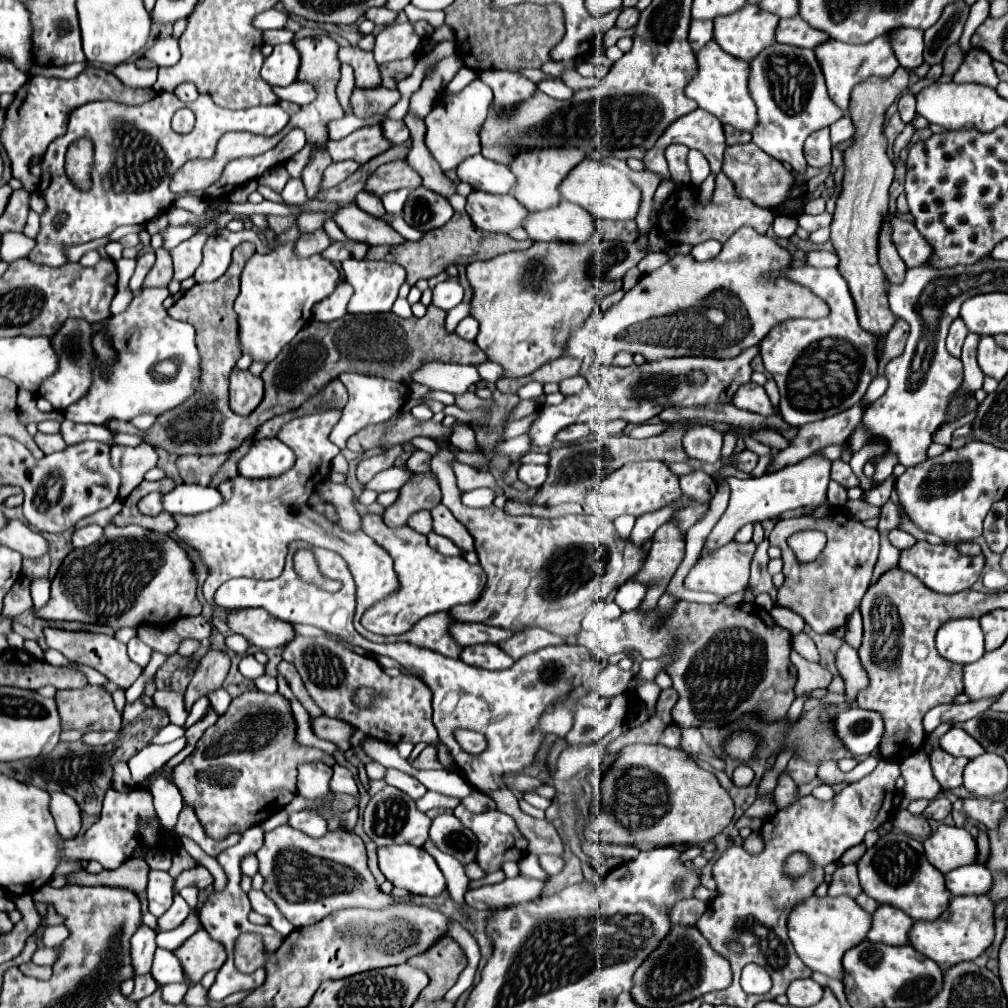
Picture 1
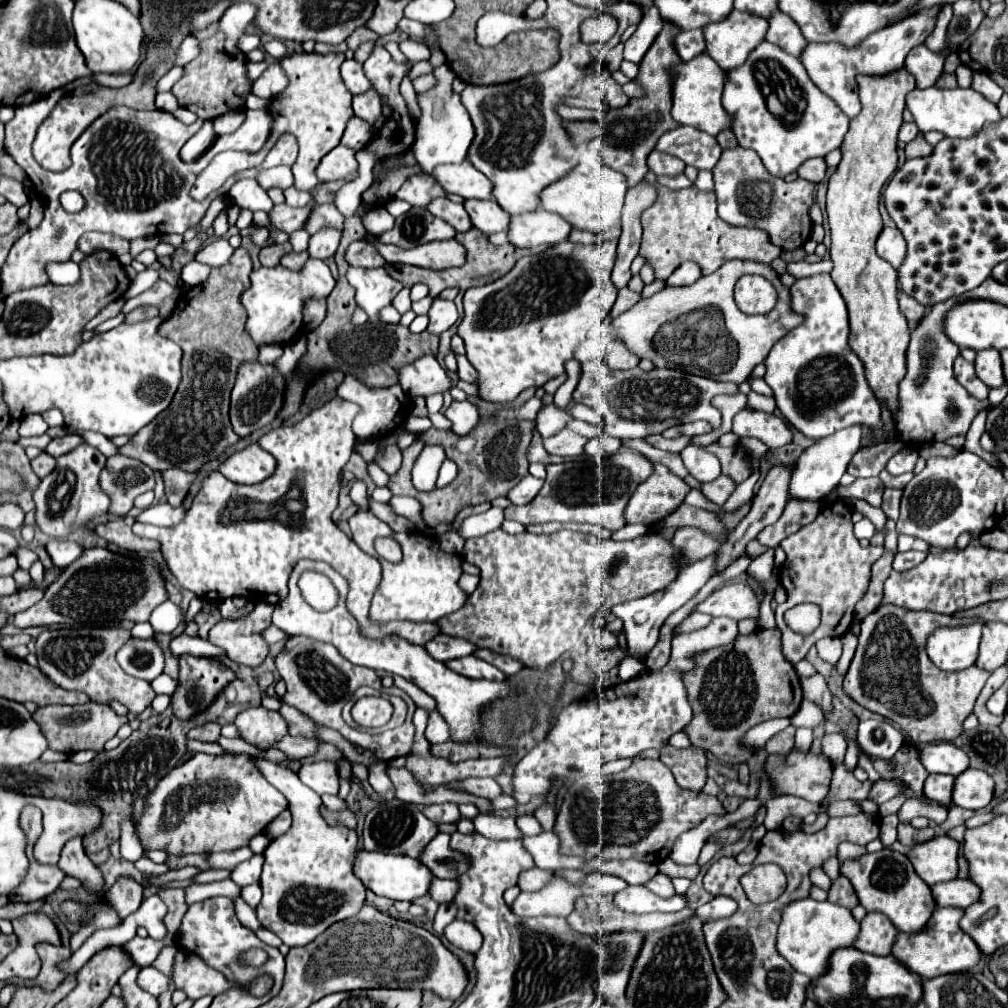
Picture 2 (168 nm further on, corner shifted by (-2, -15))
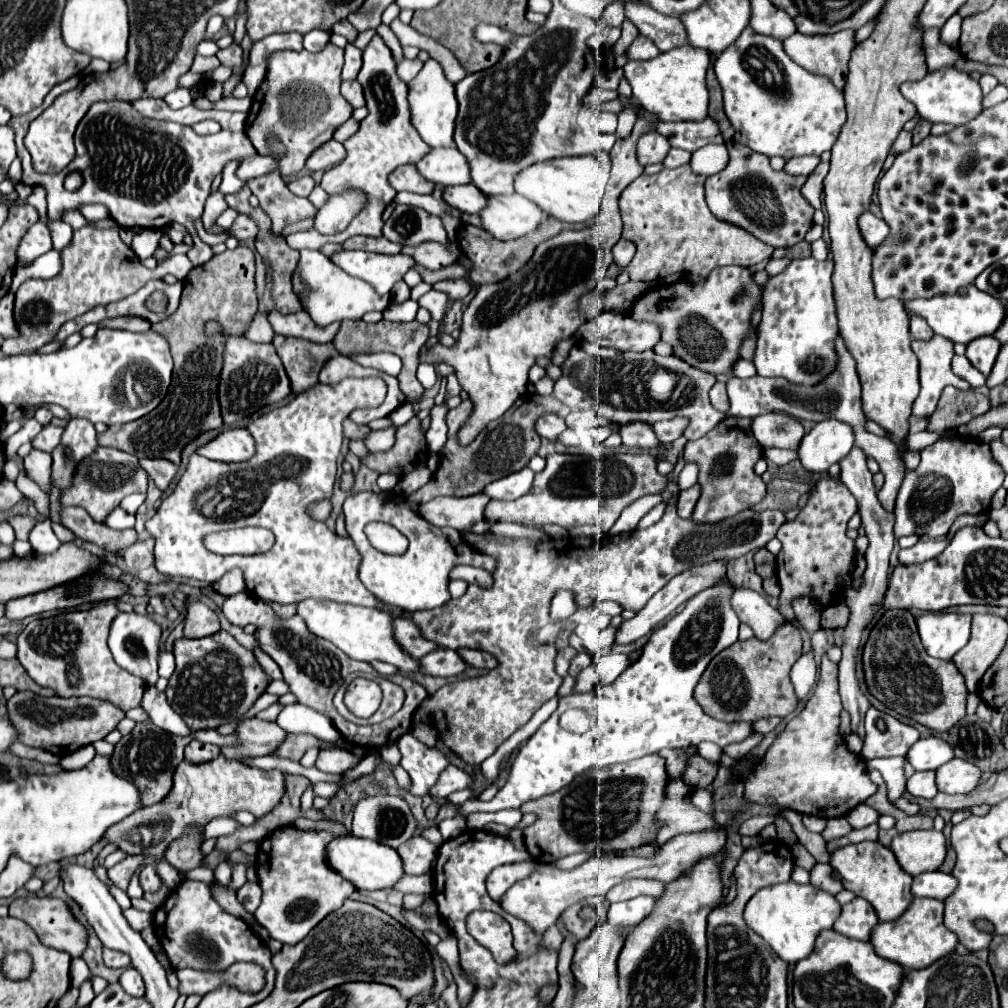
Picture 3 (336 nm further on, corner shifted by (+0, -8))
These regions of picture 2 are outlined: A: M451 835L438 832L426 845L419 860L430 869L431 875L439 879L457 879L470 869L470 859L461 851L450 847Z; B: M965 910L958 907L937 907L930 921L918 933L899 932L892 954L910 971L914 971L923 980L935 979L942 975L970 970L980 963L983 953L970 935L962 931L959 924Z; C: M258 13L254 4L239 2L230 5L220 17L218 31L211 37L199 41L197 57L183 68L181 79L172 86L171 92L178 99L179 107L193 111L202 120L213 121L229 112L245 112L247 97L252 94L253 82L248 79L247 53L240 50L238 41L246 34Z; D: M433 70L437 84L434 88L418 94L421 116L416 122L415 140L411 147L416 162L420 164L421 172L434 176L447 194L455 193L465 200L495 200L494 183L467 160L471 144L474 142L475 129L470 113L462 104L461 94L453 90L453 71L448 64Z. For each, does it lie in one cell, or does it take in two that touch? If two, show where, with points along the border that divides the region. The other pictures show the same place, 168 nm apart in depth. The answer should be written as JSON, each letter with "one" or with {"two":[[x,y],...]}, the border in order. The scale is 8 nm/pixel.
{"A":"one","B":"one","C":"one","D":{"two":[[467,161],[440,164],[431,173]]}}

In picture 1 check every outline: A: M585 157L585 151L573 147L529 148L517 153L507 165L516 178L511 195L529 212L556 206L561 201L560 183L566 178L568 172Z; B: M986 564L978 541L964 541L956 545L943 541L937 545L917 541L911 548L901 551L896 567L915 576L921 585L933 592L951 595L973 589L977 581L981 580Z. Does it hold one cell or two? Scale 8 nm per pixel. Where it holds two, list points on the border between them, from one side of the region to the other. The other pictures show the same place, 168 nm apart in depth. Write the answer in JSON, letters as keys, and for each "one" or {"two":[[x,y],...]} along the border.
{"A":"one","B":{"two":[[955,545],[962,554],[975,555],[980,552]]}}

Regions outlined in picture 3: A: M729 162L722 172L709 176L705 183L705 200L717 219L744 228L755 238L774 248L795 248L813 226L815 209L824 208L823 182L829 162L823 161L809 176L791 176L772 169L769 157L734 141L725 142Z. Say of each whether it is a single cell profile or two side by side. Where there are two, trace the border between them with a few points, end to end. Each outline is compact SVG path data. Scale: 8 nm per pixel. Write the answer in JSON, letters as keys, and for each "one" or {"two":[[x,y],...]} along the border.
{"A":{"two":[[807,176],[800,192],[815,208]]}}

